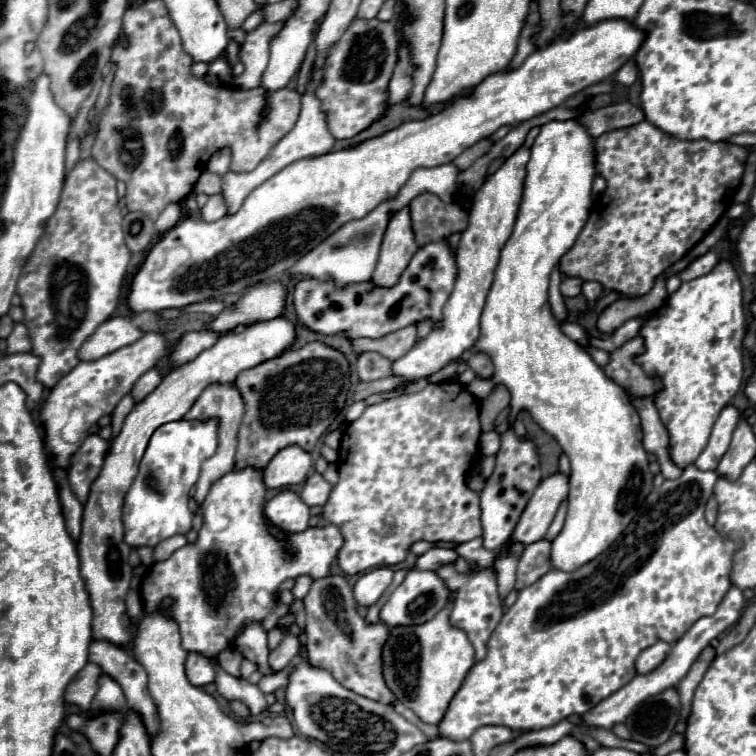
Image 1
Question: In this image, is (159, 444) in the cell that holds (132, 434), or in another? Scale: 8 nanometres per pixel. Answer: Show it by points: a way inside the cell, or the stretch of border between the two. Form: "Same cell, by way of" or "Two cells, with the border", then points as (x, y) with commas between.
Two cells, with the border (128, 491), (137, 476), (141, 457), (144, 455), (149, 437), (152, 437), (154, 430), (162, 424), (167, 424), (169, 421), (183, 419)

